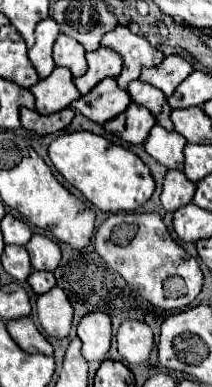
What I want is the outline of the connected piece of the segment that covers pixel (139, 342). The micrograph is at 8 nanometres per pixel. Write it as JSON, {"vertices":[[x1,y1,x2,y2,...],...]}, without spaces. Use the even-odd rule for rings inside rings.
{"vertices":[[123,322,117,332,117,346,129,364,143,364,153,350,153,332,145,322]]}

